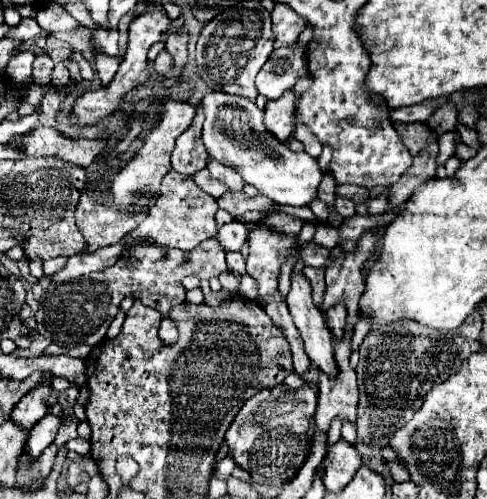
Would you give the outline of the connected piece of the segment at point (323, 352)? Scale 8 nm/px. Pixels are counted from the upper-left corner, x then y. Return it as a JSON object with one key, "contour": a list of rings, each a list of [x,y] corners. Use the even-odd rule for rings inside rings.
{"contour":[[[302,271],[294,273],[286,303],[288,303],[290,315],[294,319],[294,325],[298,327],[298,331],[304,339],[310,361],[324,375],[338,377],[332,335],[328,333],[328,327],[324,325],[324,317],[322,317],[320,309],[312,303],[310,291],[312,289],[310,289],[310,281],[306,279],[306,275]]]}

